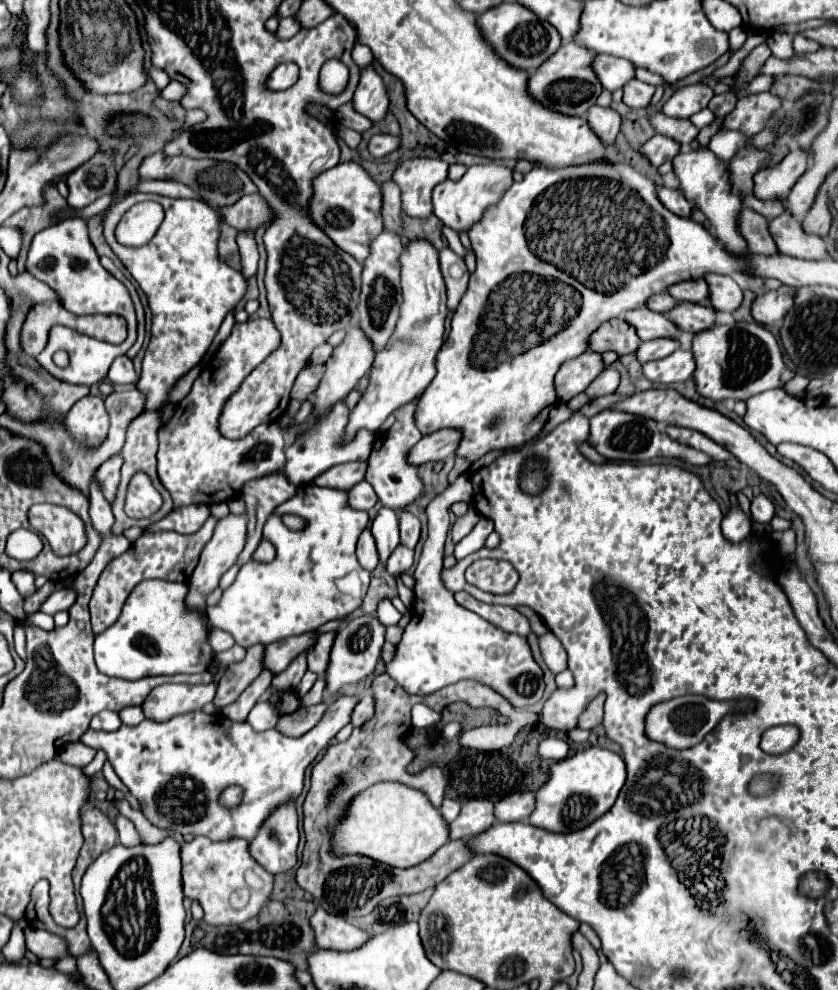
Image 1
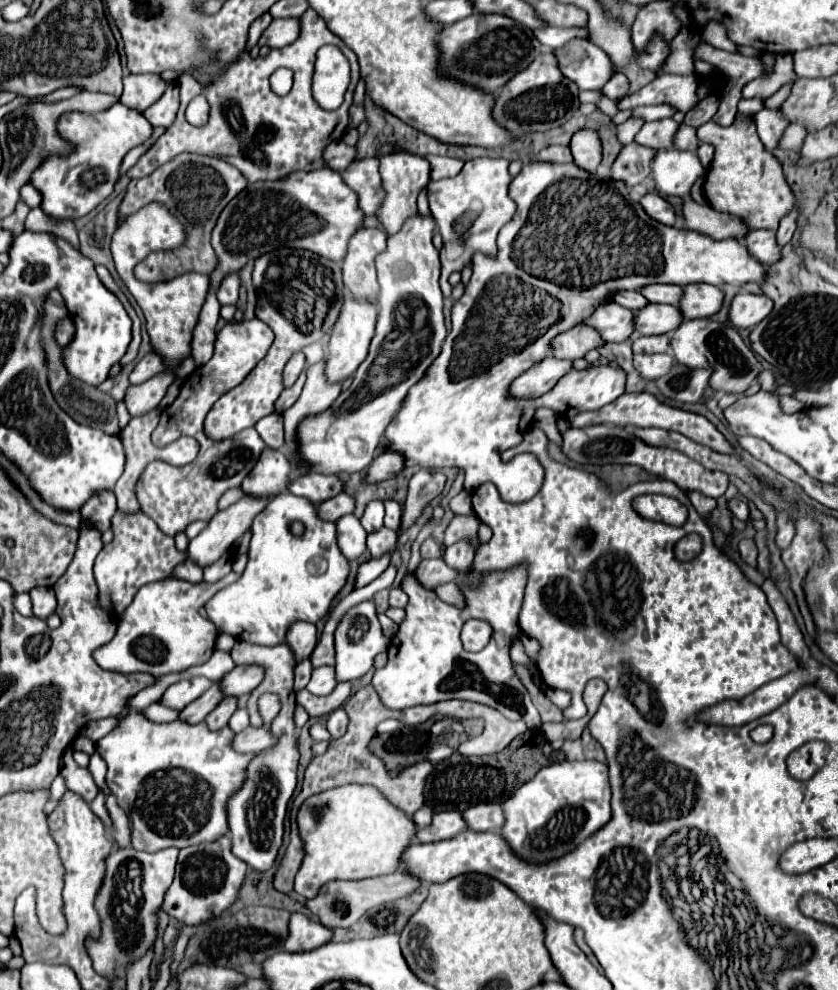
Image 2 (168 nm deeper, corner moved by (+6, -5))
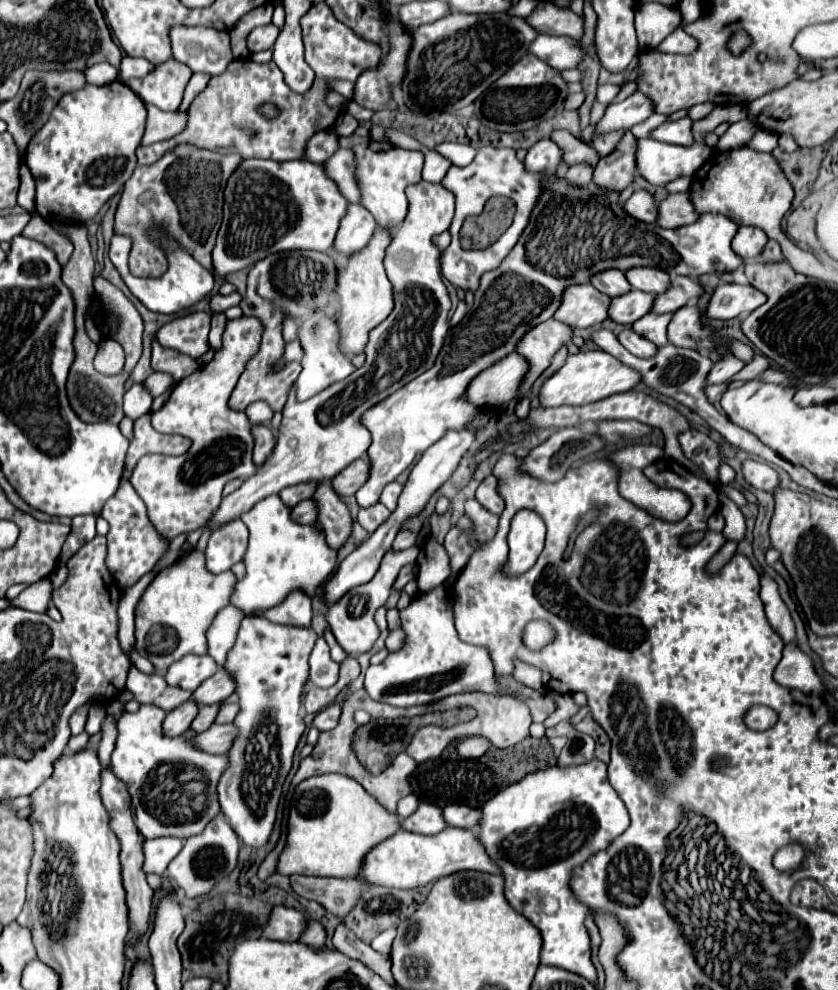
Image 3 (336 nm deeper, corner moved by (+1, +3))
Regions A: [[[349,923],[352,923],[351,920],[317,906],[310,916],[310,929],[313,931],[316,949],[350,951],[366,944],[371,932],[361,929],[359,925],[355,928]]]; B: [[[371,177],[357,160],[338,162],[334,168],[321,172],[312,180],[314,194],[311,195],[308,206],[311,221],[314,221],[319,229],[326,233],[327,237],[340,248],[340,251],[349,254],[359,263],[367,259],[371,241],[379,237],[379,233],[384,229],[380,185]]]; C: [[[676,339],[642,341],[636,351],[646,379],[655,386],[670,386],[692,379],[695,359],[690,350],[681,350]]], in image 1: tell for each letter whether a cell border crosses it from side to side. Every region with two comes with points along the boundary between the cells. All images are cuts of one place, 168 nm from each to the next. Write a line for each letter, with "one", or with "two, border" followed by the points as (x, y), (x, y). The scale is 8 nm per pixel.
A: one
B: one
C: two, border (679, 349), (675, 349), (659, 359), (652, 359), (642, 364)

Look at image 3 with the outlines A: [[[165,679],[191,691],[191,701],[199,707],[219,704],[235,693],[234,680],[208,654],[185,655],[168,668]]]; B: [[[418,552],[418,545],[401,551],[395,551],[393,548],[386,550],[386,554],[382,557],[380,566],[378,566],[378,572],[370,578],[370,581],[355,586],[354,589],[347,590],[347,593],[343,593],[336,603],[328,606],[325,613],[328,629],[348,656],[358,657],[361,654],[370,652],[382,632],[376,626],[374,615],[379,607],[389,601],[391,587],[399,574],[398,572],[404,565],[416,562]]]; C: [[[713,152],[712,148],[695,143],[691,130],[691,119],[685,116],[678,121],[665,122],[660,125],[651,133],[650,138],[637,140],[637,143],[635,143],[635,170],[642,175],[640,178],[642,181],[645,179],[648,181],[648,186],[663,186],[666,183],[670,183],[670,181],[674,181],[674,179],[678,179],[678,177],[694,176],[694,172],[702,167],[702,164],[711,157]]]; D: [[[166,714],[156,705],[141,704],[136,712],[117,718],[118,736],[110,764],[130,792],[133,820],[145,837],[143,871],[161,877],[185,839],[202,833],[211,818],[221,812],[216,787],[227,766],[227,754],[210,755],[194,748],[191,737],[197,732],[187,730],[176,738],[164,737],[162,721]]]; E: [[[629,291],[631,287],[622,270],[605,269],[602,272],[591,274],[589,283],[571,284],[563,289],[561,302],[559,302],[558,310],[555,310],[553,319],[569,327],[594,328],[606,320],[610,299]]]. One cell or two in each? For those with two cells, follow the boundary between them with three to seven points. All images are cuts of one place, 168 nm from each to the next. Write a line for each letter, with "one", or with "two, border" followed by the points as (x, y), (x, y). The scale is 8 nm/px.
A: two, border (219, 668), (205, 679), (191, 692)
B: one
C: two, border (650, 137), (671, 144), (685, 146), (694, 142)
D: two, border (184, 839), (178, 836), (158, 836), (145, 840)
E: two, border (589, 281), (600, 292), (604, 292), (611, 297)

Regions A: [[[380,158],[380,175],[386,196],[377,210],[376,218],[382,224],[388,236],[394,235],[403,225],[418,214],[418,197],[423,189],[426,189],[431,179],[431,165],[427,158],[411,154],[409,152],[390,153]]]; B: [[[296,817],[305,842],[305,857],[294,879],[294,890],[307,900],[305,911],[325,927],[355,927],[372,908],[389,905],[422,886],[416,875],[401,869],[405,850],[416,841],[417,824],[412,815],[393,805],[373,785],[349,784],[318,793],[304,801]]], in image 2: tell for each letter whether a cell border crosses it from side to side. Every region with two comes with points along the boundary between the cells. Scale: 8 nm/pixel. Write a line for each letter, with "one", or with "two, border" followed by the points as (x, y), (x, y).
A: one
B: two, border (400, 869), (388, 874), (360, 879), (337, 878), (328, 880), (312, 897), (306, 899)

